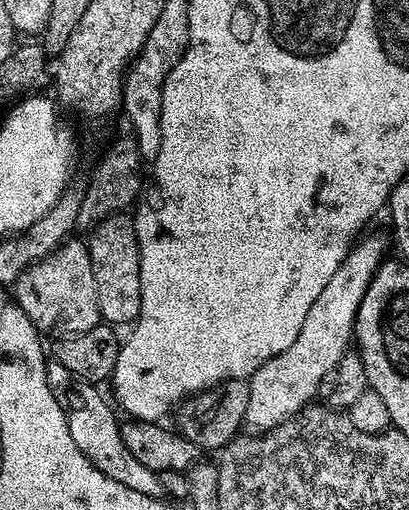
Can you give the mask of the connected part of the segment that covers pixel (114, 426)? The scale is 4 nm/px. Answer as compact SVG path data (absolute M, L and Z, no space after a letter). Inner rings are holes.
M57 361L48 362L47 380L49 389L53 389L53 397L57 397L57 401L63 407L69 425L69 434L73 436L77 449L81 449L81 453L85 453L85 457L89 457L89 461L93 461L93 465L101 469L101 473L113 477L113 481L125 483L129 479L127 471L137 473L143 471L141 461L137 461L137 457L133 457L133 453L125 449L125 441L119 432L120 420L115 420L116 412L112 404L109 399L107 404L106 397L95 388L98 386L94 382L73 374L69 369L65 369L65 365Z

